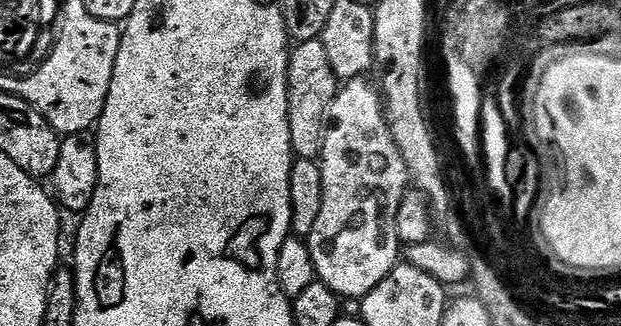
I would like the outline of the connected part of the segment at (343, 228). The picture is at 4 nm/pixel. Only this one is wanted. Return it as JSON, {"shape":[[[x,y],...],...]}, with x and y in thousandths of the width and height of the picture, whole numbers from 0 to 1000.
{"shape":[[[588,242],[554,252],[530,331],[514,485],[520,537],[520,635],[514,635],[514,672],[507,672],[507,696],[494,730],[510,859],[551,917],[591,908],[599,887],[610,880],[610,868],[617,868],[617,856],[623,856],[630,828],[639,822],[643,742],[636,709],[636,660],[649,598],[662,567],[659,518],[649,500],[649,475],[643,475],[643,451],[636,451],[626,383],[620,374],[617,301],[591,252]]]}

